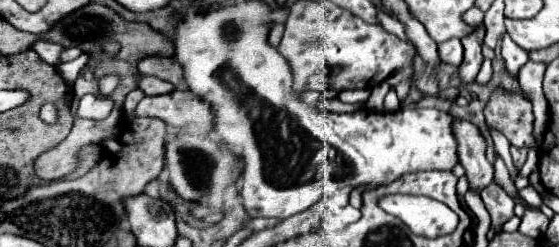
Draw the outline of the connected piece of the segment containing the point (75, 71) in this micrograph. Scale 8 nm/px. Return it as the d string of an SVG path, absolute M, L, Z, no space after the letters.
M80 55L78 59L74 59L74 61L68 61L68 63L62 63L62 65L58 67L58 71L60 71L60 75L66 79L66 83L74 85L76 77L78 77L78 75L80 75L80 71L86 67L88 59L90 59L88 55Z

